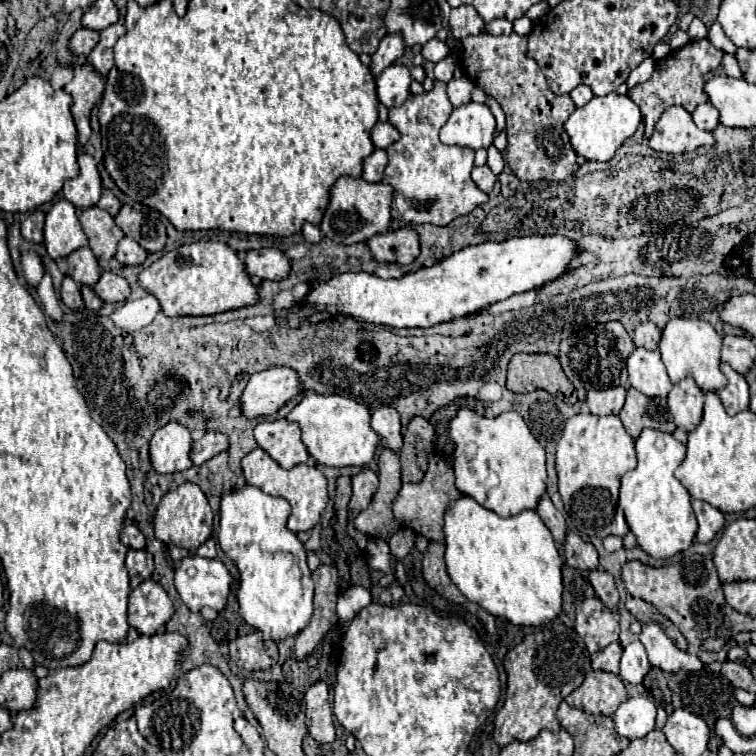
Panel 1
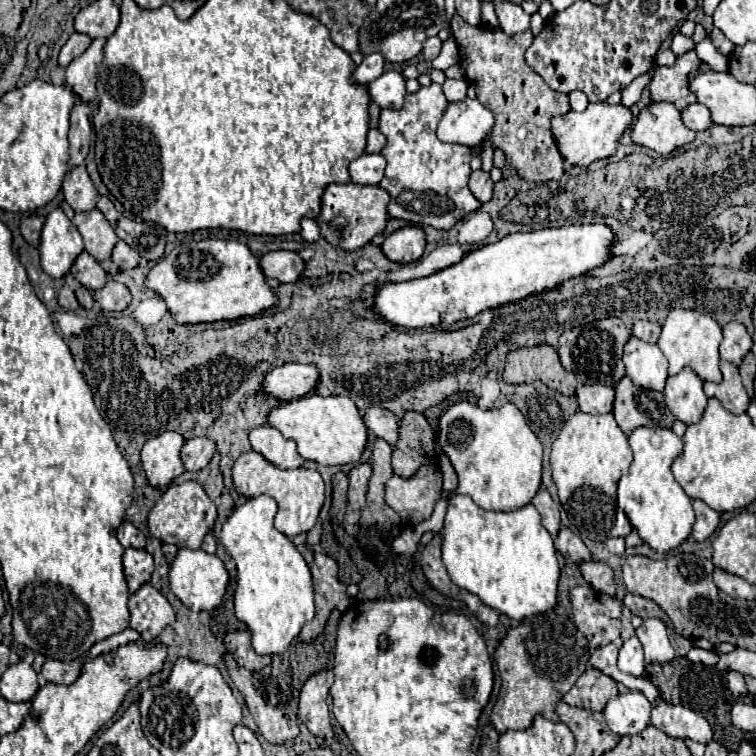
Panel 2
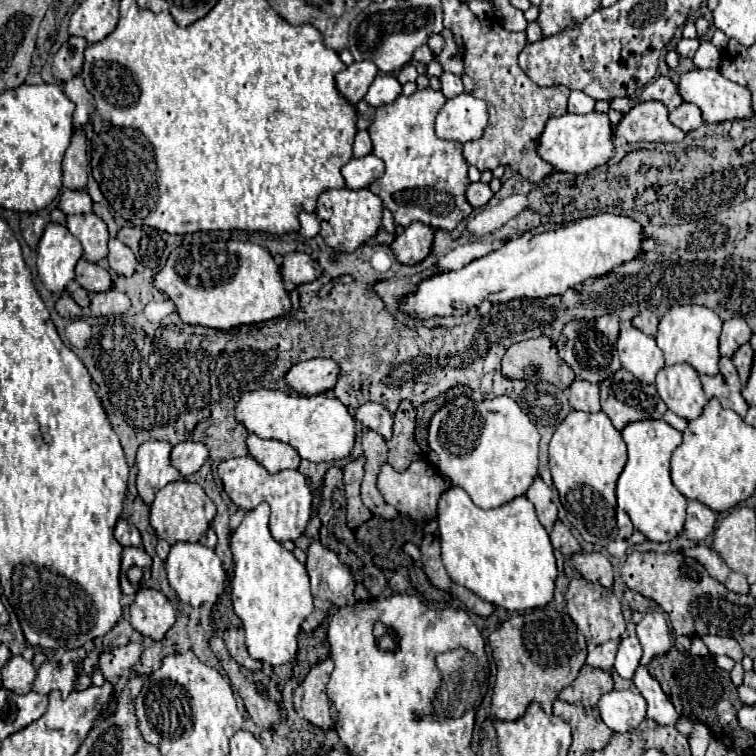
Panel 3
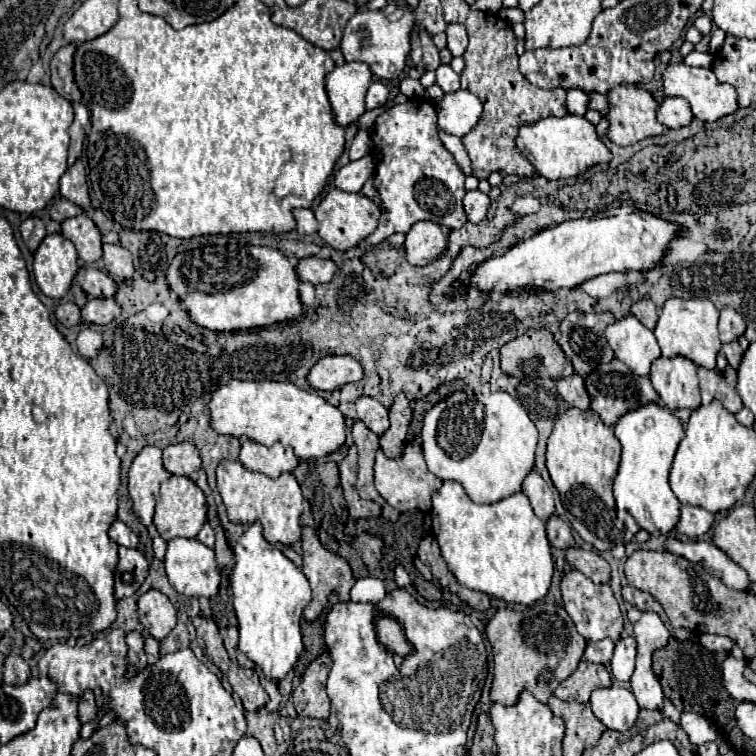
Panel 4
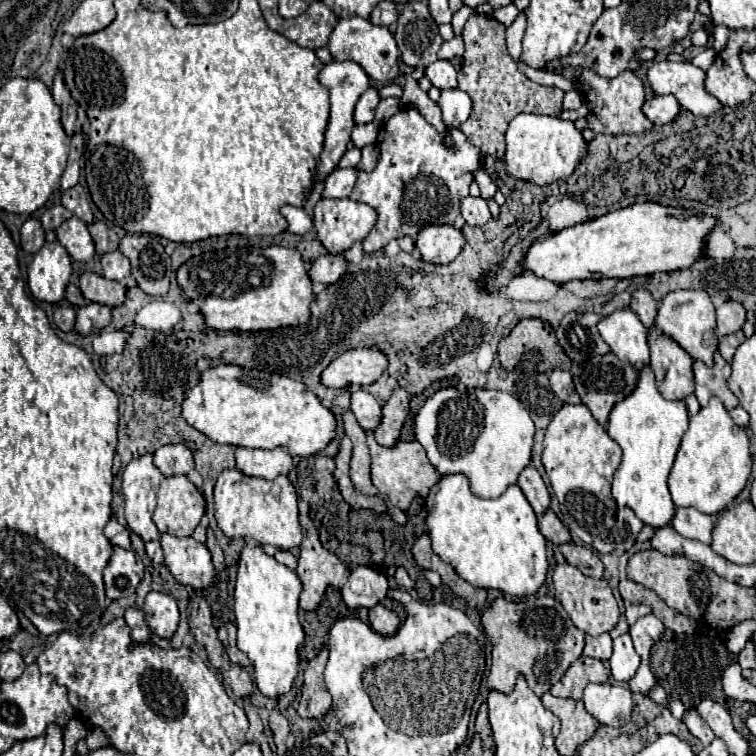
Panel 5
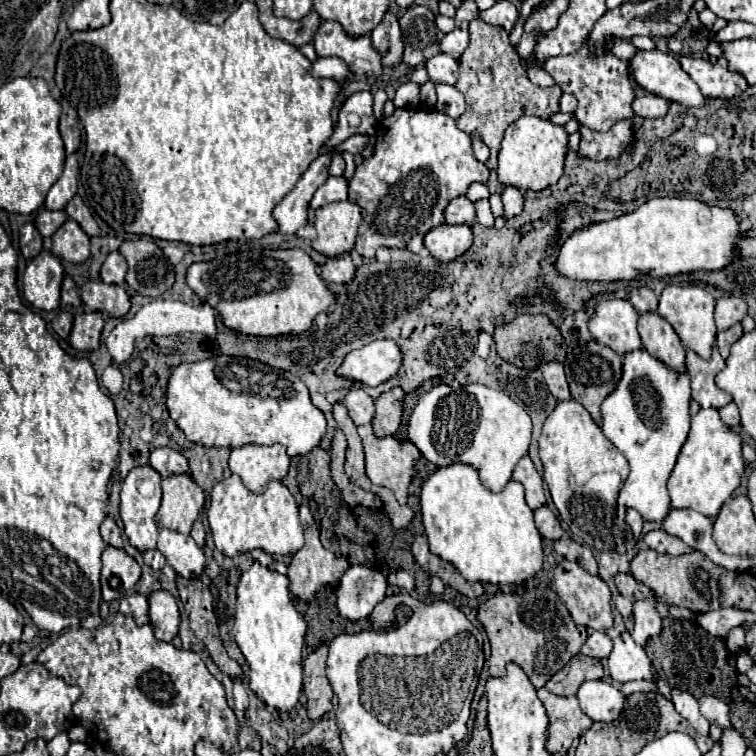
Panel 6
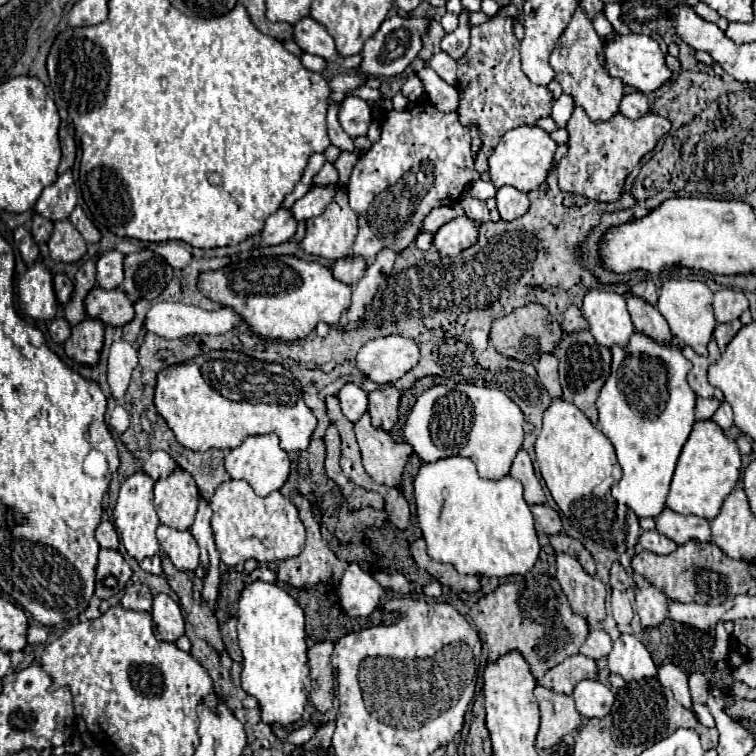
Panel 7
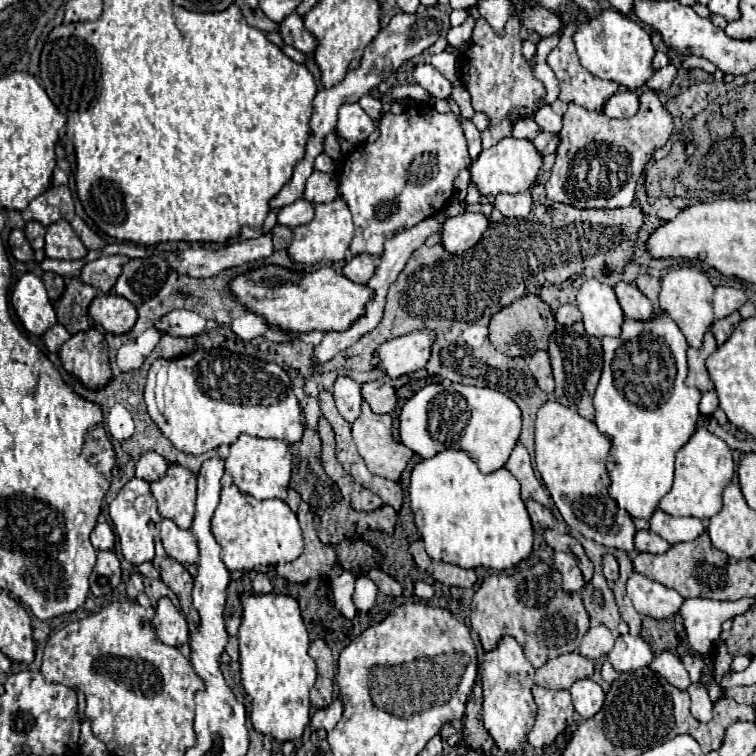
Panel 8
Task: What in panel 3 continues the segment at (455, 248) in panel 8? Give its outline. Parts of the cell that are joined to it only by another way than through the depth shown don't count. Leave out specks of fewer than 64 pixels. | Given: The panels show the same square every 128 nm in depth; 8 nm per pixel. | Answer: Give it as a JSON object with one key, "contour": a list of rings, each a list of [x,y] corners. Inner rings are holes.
{"contour":[[[412,222],[406,230],[396,234],[390,248],[400,264],[418,264],[430,254],[432,238],[434,238],[434,230],[430,226]]]}

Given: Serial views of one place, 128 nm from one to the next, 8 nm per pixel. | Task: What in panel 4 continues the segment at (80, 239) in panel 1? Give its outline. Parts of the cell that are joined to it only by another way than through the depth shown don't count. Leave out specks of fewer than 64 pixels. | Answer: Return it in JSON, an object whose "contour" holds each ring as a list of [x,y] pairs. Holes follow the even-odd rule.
{"contour":[[[48,234],[34,254],[34,278],[50,298],[62,298],[78,270],[74,244],[62,234]]]}

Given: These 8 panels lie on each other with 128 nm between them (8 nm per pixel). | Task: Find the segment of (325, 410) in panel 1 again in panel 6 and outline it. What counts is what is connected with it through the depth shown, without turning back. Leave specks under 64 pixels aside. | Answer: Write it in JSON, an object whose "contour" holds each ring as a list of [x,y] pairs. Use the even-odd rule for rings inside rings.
{"contour":[[[216,356],[180,364],[170,376],[166,406],[186,438],[204,446],[284,444],[288,456],[304,456],[326,434],[326,418],[310,402],[308,388],[298,376],[248,358]]]}

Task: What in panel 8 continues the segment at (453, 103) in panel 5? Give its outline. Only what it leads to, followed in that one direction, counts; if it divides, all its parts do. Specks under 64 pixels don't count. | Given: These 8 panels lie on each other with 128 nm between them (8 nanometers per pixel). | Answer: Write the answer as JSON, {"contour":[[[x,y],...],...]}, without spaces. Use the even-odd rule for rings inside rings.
{"contour":[[[418,64],[414,68],[414,80],[426,88],[430,92],[430,96],[440,98],[440,100],[448,100],[452,94],[452,84],[430,64]]]}

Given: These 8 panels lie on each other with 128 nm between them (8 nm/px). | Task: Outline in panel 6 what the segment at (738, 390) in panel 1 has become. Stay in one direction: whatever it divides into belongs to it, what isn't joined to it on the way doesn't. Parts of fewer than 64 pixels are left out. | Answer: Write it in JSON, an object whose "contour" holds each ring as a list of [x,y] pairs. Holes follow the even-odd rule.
{"contour":[[[712,348],[712,358],[710,360],[702,360],[696,352],[688,350],[686,352],[686,370],[690,374],[690,382],[692,382],[692,398],[702,406],[714,406],[714,408],[722,408],[726,404],[732,402],[732,396],[724,390],[720,390],[714,382],[716,374],[724,368],[724,360],[718,352],[718,348]]]}

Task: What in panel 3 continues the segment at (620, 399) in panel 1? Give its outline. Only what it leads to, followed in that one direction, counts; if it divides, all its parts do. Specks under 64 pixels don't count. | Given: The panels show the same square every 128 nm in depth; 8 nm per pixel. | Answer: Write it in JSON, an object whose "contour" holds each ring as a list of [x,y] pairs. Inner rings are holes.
{"contour":[[[574,380],[570,390],[570,406],[584,412],[600,412],[600,386],[586,380]]]}

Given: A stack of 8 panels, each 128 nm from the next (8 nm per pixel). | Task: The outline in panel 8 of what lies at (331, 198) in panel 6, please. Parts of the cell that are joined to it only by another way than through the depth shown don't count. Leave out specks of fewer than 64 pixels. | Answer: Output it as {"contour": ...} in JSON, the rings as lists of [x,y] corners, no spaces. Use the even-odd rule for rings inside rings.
{"contour":[[[300,198],[300,200],[288,204],[288,208],[282,208],[282,212],[278,214],[278,224],[284,224],[290,228],[308,224],[314,216],[314,208],[316,208],[316,204]]]}

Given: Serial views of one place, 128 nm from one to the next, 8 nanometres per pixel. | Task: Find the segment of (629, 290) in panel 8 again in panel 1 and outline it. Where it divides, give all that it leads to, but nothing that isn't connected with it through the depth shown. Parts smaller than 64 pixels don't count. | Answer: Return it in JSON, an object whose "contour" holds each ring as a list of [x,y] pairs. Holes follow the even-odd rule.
{"contour":[[[684,378],[682,382],[674,384],[674,388],[668,394],[668,410],[676,426],[686,432],[696,430],[696,426],[700,424],[702,404],[704,404],[704,394],[692,378]]]}

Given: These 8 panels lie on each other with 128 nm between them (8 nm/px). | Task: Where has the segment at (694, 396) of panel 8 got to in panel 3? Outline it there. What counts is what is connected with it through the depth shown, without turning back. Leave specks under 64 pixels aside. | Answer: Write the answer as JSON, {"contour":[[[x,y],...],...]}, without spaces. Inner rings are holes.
{"contour":[[[640,420],[622,430],[628,446],[628,462],[618,478],[618,506],[632,518],[636,530],[648,540],[668,542],[684,530],[686,498],[670,480],[670,456],[682,444],[682,434],[664,420]]]}

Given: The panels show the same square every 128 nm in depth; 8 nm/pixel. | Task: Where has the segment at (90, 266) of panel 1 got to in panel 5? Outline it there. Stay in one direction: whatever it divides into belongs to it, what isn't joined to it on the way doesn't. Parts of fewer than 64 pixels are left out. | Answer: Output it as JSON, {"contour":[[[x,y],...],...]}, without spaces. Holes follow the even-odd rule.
{"contour":[[[84,272],[80,276],[78,286],[80,286],[86,300],[106,304],[110,308],[120,306],[124,302],[124,298],[126,298],[126,288],[120,282],[108,280],[104,276],[100,276],[100,274],[94,274],[94,272]]]}

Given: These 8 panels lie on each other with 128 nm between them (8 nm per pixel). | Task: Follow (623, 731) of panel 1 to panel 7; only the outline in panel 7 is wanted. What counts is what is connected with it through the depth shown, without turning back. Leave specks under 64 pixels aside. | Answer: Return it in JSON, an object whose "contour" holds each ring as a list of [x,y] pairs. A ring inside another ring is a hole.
{"contour":[[[582,680],[576,684],[572,698],[584,718],[604,718],[612,710],[616,694],[600,680]]]}

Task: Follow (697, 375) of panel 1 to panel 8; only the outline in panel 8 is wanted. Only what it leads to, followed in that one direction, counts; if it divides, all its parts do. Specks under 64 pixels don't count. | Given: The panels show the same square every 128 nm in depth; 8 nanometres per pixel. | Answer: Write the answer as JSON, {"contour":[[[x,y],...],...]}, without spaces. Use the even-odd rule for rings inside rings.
{"contour":[[[674,268],[662,278],[660,308],[676,322],[676,326],[682,330],[682,334],[686,336],[692,348],[702,348],[704,334],[710,330],[714,322],[712,294],[714,294],[714,286],[706,278],[706,274],[702,274],[696,268]]]}

